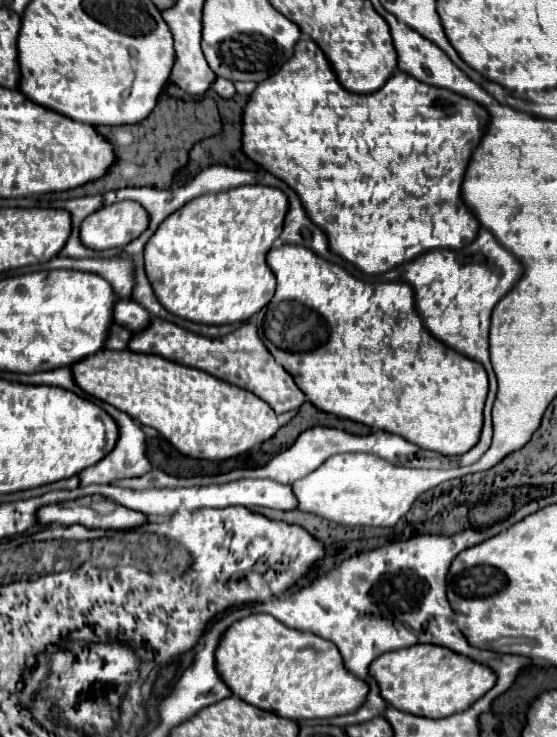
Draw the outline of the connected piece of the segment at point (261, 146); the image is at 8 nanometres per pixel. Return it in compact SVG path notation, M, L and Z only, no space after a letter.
M301 36L299 42L295 44L295 52L289 58L289 62L285 62L271 78L267 78L267 82L257 84L257 88L251 92L251 96L243 108L243 136L241 136L243 146L241 146L241 150L247 158L251 158L255 164L259 164L263 170L273 174L275 178L287 180L287 186L291 186L299 194L299 200L301 200L309 220L325 232L329 250L333 254L351 262L355 268L359 268L365 274L383 274L383 272L387 272L403 262L409 262L409 260L417 258L419 254L435 250L435 248L459 250L459 248L471 244L473 238L477 236L479 222L475 220L475 216L469 212L469 208L461 200L461 182L463 182L471 152L475 150L475 146L479 144L481 136L487 130L487 122L489 122L487 116L489 116L487 110L483 106L479 106L477 102L473 102L465 96L459 96L451 90L423 84L405 72L395 72L385 82L385 86L373 94L353 94L337 82L337 76L335 76L331 64L327 62L325 54L321 52L321 48L309 36Z

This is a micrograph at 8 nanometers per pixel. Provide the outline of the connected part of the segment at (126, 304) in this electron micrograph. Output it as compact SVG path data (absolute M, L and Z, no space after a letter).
M123 298L119 302L115 302L115 324L127 328L129 332L143 330L149 324L149 320L151 320L151 316L137 302L123 300Z

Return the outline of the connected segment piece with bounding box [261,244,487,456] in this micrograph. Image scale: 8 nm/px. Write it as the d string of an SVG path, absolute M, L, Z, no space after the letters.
M281 244L281 246L271 248L269 254L267 254L267 264L277 278L277 288L275 288L271 302L265 308L265 320L263 320L263 326L261 326L261 340L267 346L267 350L273 354L273 358L287 372L293 374L295 384L299 386L299 390L303 390L307 400L317 410L327 412L327 414L335 414L339 418L349 418L353 422L361 422L361 424L367 424L367 426L375 426L375 428L385 430L385 432L399 434L401 438L409 440L411 444L417 444L417 446L423 446L427 450L447 454L447 456L461 456L463 452L471 450L471 446L475 446L475 442L479 440L479 434L481 434L481 426L483 426L483 404L485 404L485 398L487 398L487 372L479 362L451 350L449 346L445 346L443 342L439 342L437 338L433 338L427 332L427 328L423 326L421 318L415 312L415 298L413 298L413 290L411 290L409 284L405 284L405 282L370 284L357 280L347 270L343 270L341 266L319 258L309 248L291 246L291 244Z

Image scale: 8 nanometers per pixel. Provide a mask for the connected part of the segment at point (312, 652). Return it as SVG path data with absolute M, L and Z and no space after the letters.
M251 614L233 622L219 640L215 662L217 674L235 696L289 720L351 714L367 696L367 684L345 670L333 642L287 628L269 614Z

